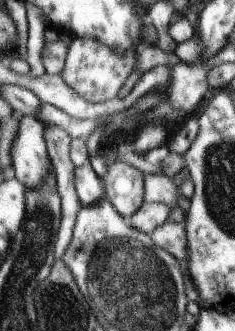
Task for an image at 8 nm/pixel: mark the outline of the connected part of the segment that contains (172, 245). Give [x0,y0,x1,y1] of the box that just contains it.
[151,221,188,264]

